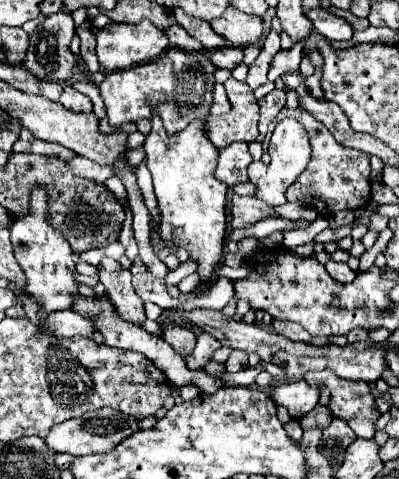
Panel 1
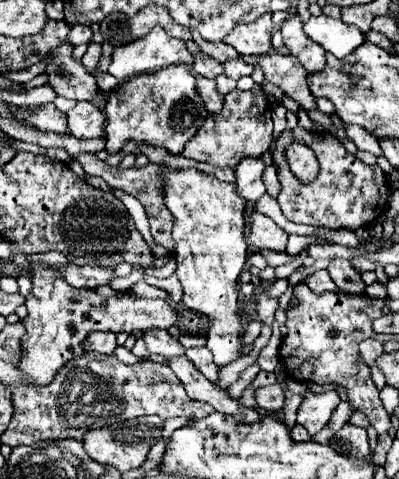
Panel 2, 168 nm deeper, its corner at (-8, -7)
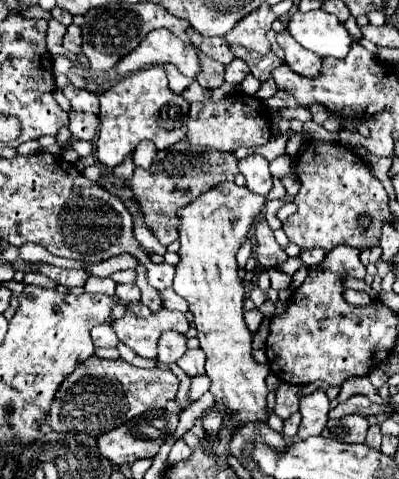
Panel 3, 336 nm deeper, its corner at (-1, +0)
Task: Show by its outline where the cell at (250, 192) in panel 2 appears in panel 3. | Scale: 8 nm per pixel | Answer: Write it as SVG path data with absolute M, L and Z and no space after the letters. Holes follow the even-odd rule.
M247 155L239 161L239 173L245 177L245 185L249 191L259 193L263 197L271 191L271 173L269 163L261 155Z

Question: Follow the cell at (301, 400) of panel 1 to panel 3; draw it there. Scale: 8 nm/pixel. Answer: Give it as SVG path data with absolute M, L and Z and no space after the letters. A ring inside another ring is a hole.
M317 389L309 395L303 395L299 401L299 413L301 413L301 425L299 425L299 437L307 439L313 435L321 435L323 427L327 425L327 413L329 413L329 399L323 389Z

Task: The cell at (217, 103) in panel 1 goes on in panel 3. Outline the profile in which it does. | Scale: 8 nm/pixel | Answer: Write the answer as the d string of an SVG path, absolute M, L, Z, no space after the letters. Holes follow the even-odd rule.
M165 65L165 71L167 71L167 79L169 79L169 87L175 91L175 93L183 93L193 81L189 81L189 77L181 77L181 73L177 73L175 65Z

